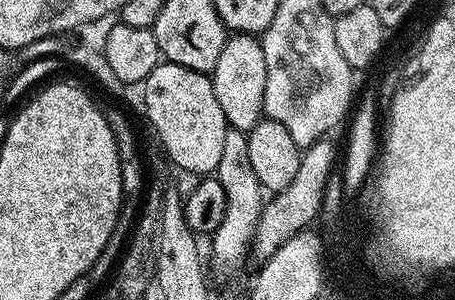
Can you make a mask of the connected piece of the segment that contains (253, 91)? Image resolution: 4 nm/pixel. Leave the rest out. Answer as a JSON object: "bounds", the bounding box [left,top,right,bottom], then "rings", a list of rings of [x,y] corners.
{"bounds":[211,33,267,130],"rings":[[[234,33],[226,37],[219,64],[211,72],[219,108],[223,108],[226,123],[234,130],[253,130],[263,119],[264,88],[267,81],[267,63],[262,39],[251,34]]]}

